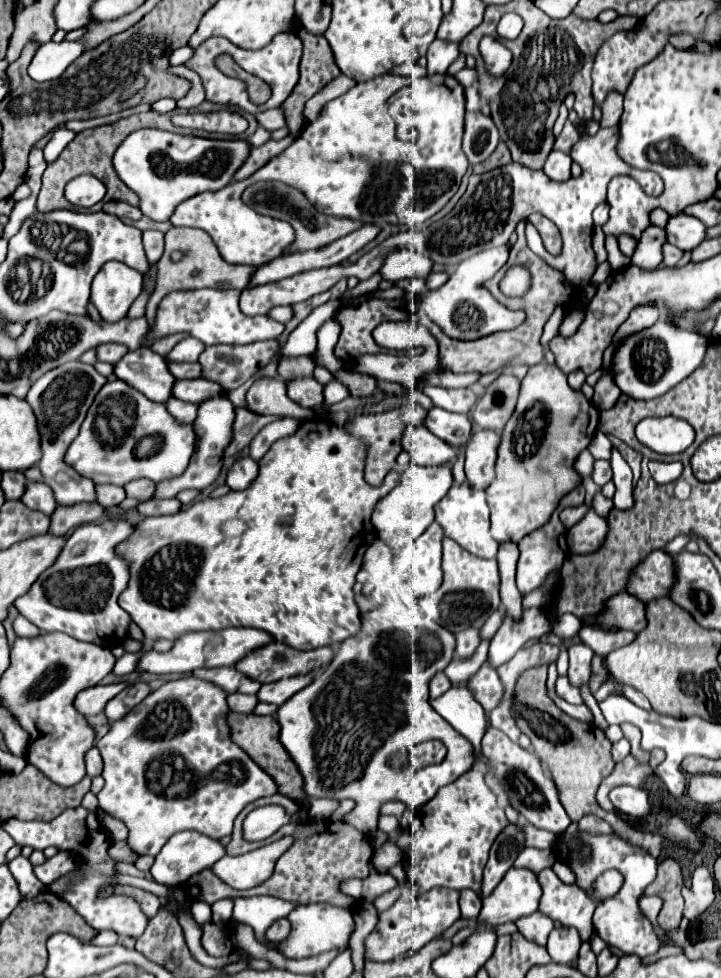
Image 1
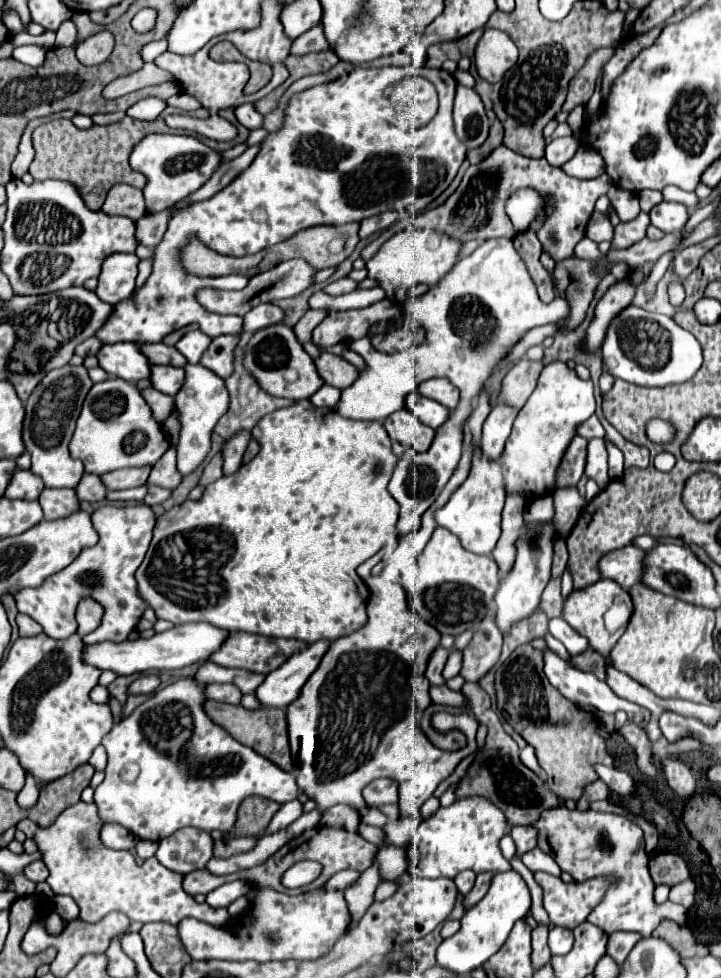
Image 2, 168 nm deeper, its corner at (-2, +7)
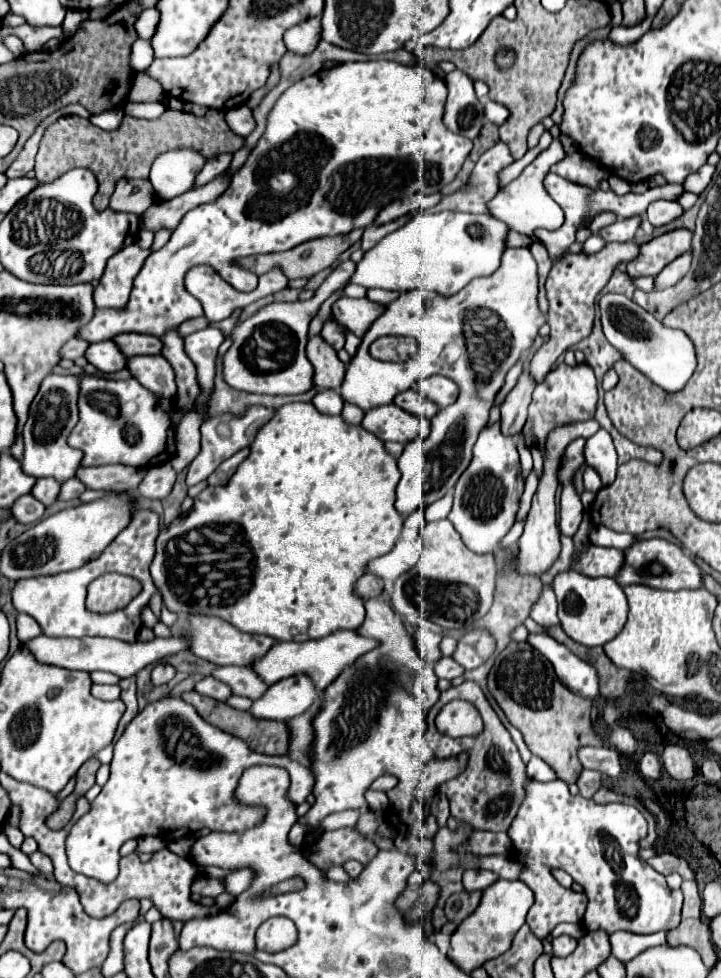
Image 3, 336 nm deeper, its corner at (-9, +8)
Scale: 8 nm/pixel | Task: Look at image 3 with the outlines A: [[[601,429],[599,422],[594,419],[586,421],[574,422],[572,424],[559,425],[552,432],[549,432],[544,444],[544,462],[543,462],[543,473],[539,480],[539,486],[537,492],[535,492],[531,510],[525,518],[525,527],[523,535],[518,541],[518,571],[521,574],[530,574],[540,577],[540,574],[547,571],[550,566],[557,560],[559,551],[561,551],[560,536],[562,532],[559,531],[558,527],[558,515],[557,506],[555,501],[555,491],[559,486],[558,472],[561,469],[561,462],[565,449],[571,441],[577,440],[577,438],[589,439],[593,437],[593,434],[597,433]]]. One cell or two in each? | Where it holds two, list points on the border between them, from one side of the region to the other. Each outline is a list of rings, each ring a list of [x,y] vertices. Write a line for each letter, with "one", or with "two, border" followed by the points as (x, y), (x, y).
A: one

